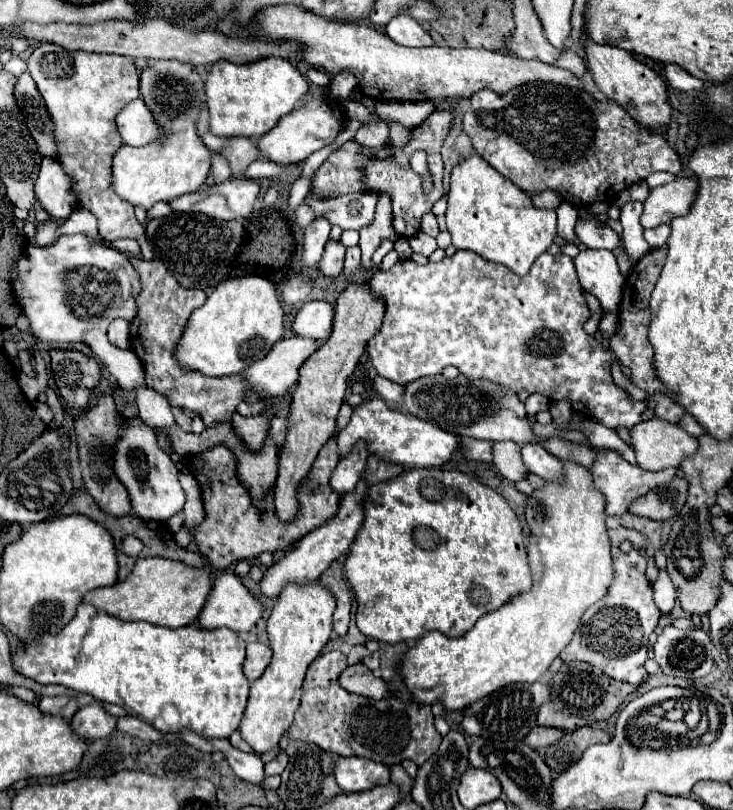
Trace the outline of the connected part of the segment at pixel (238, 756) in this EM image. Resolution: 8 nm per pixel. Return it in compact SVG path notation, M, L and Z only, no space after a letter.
M182 731L180 735L186 743L194 745L200 751L214 753L218 749L220 753L224 753L224 757L228 759L230 767L234 769L234 773L238 777L242 777L250 783L262 785L262 781L264 781L264 763L262 763L260 757L256 757L252 753L244 753L240 749L234 749L228 739L204 739L200 735L192 735L192 731Z

